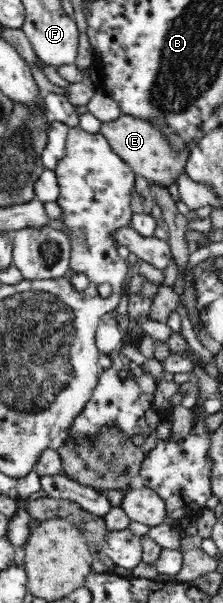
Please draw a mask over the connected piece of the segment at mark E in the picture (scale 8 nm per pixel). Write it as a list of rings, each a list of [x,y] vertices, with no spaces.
[[[120,114],[114,120],[101,122],[98,133],[106,138],[114,153],[118,155],[135,174],[140,174],[147,178],[149,182],[155,182],[162,186],[169,186],[178,178],[180,172],[184,172],[186,158],[189,151],[183,153],[174,153],[160,133],[160,129],[150,126],[150,123],[142,118],[136,118],[129,114]]]

